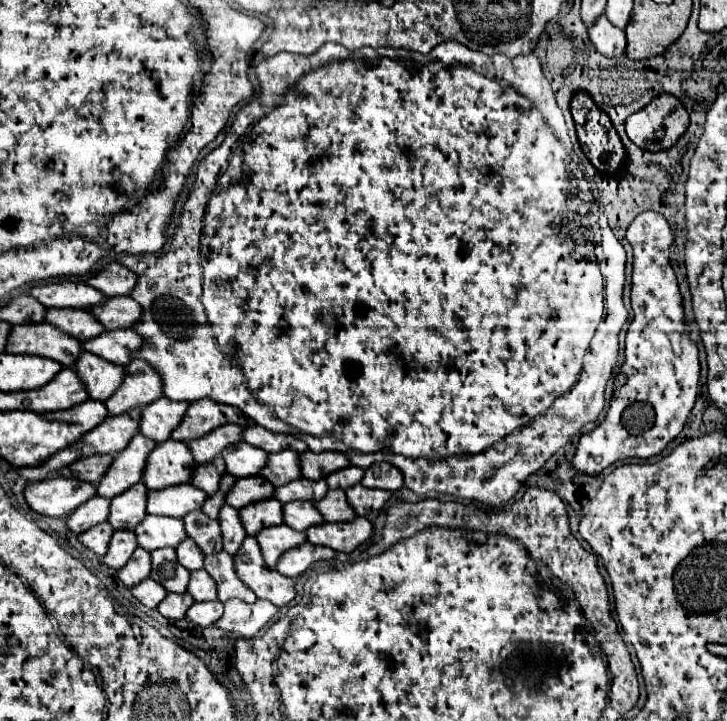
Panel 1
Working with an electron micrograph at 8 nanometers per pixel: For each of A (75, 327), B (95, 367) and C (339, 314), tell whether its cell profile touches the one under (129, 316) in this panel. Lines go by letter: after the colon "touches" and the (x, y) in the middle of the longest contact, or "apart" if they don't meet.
A: touches (98, 319)
B: apart
C: touches (140, 306)

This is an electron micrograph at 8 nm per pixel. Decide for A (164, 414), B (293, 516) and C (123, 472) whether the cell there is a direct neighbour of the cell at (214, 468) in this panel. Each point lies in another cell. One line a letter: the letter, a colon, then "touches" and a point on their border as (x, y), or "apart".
A: apart
B: apart
C: apart

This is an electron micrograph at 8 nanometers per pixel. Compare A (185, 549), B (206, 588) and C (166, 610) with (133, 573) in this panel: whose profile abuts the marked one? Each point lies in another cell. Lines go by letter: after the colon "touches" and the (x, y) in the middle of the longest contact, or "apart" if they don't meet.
A: apart
B: apart
C: apart

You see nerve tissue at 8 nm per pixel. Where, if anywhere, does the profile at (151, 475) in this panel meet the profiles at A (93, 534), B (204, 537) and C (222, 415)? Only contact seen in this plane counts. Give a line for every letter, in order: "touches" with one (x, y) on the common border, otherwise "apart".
A: apart
B: apart
C: touches (178, 440)

